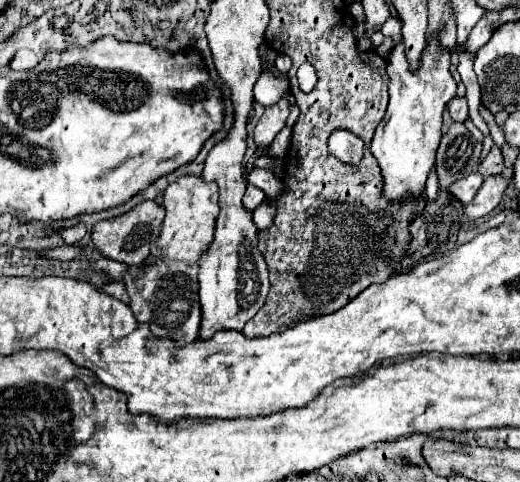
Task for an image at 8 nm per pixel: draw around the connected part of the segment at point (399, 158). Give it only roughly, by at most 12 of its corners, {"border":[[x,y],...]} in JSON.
{"border":[[427,37],[413,71],[387,59],[389,107],[371,153],[385,197],[423,211],[441,117],[457,83],[451,53]]}

